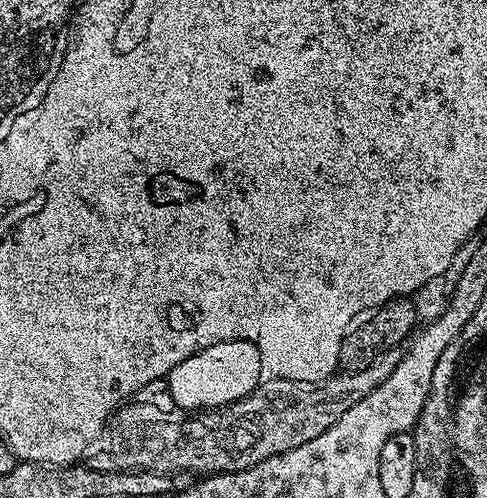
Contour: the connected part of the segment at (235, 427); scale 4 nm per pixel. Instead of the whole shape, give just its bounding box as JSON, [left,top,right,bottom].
[85,348,404,476]

